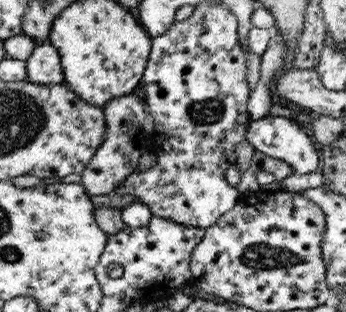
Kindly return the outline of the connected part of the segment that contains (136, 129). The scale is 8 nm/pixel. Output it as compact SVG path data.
M134 94L118 96L102 108L106 123L105 143L98 149L88 167L81 171L80 185L85 187L91 196L113 193L137 169L140 155L142 155L142 143L146 137L143 128L146 117L145 107L142 100Z

